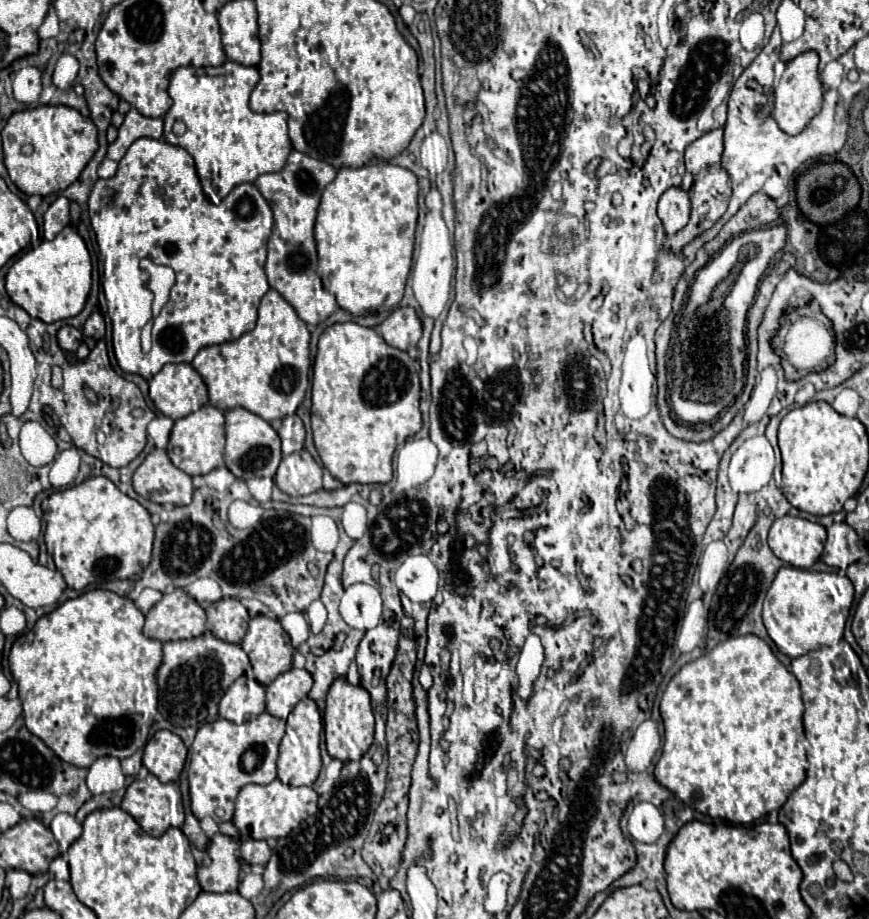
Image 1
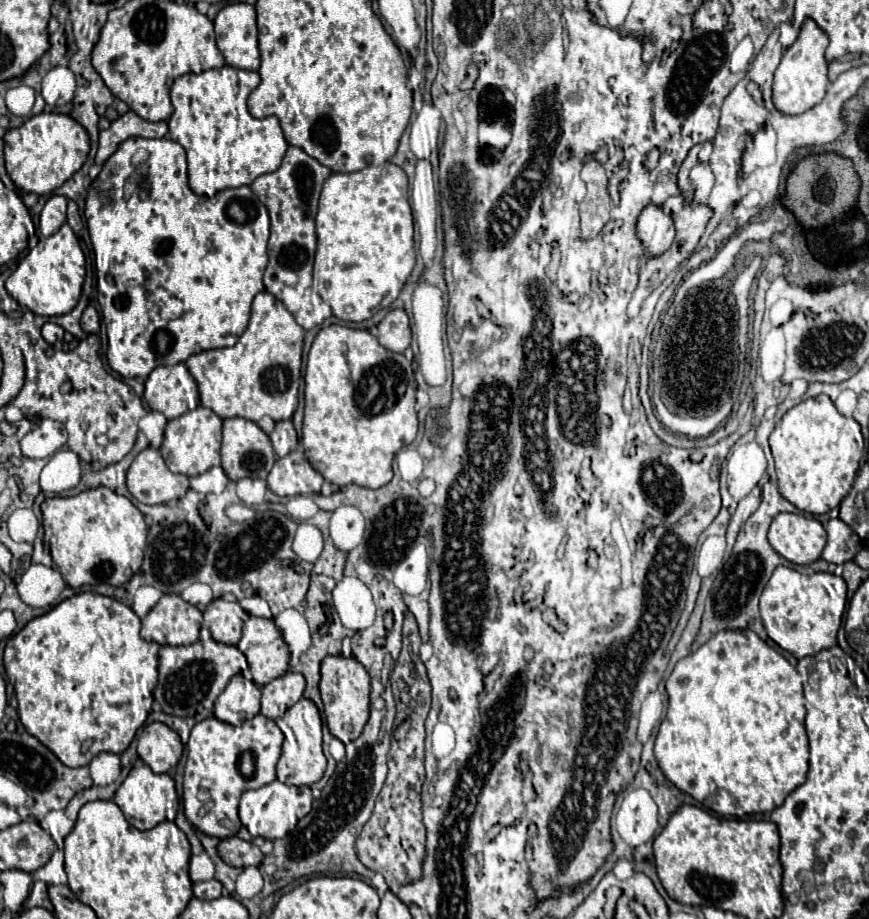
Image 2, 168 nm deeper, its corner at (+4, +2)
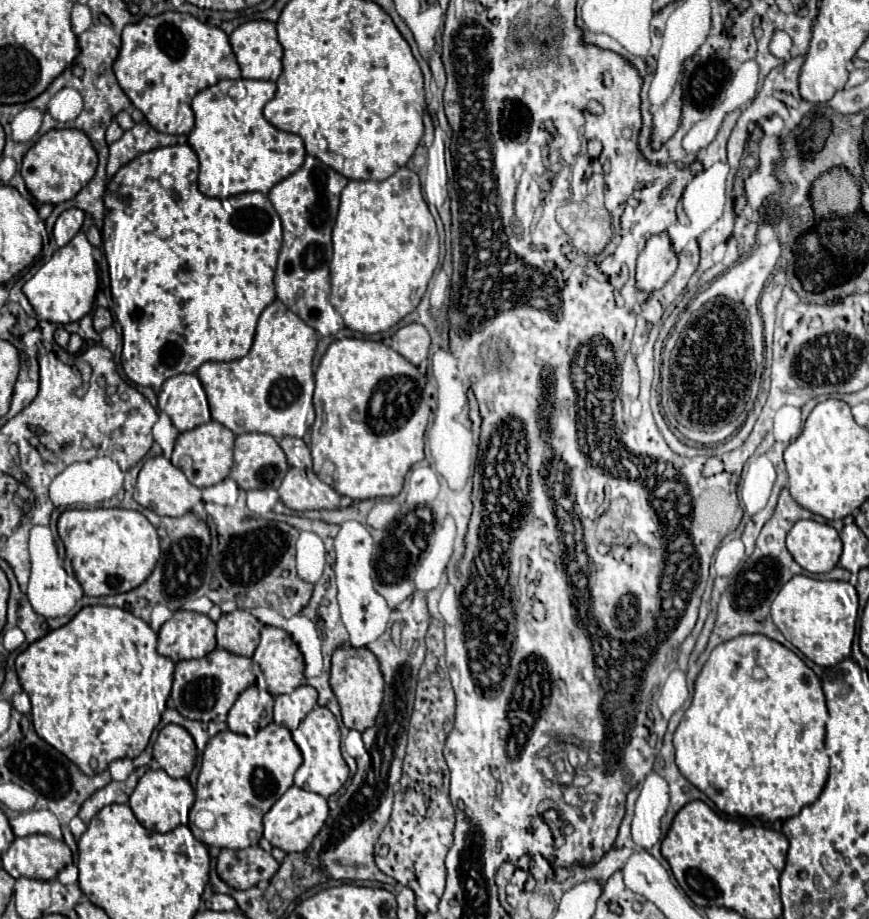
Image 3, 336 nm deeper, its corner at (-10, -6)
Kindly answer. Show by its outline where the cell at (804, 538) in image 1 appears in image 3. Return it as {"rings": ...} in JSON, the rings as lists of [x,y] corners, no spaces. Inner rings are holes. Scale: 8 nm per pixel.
{"rings":[[[798,520],[786,536],[786,546],[792,558],[812,574],[830,572],[842,554],[838,532],[814,520]]]}

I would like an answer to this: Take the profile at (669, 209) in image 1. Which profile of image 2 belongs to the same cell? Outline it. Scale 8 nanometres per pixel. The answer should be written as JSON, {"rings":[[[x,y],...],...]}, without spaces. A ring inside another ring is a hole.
{"rings":[[[648,206],[642,210],[636,224],[636,238],[644,246],[646,258],[664,254],[664,250],[672,246],[674,234],[676,230],[674,230],[672,216],[664,214],[660,206]]]}

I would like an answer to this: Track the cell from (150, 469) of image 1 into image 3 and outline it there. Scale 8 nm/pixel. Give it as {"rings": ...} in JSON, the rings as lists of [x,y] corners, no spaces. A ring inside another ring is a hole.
{"rings":[[[154,456],[144,462],[144,466],[138,474],[134,500],[138,504],[154,510],[160,516],[182,516],[182,514],[190,512],[194,508],[194,504],[202,502],[202,492],[194,484],[190,484],[188,478],[184,476],[184,472],[178,466],[174,466],[168,458]]]}

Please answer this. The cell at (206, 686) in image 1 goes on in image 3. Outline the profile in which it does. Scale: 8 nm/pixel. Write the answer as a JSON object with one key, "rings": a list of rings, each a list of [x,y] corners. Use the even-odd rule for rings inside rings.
{"rings":[[[214,650],[202,660],[180,660],[174,670],[172,700],[176,710],[190,720],[226,722],[226,714],[242,690],[256,682],[260,667],[246,656],[236,656],[228,650]]]}

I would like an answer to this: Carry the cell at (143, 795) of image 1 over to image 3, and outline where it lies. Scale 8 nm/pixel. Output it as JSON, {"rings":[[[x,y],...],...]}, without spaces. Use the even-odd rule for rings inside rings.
{"rings":[[[148,770],[138,780],[138,786],[130,796],[130,808],[134,816],[144,828],[152,832],[170,832],[176,826],[187,825],[192,804],[194,804],[194,789],[188,784],[188,780],[184,778],[174,780],[164,770]]]}

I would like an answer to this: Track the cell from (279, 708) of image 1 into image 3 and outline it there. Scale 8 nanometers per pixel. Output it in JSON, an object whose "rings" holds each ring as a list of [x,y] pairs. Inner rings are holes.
{"rings":[[[308,684],[298,686],[290,694],[276,696],[274,722],[278,726],[286,726],[288,730],[296,730],[300,720],[316,706],[316,700],[318,700],[318,692]]]}

